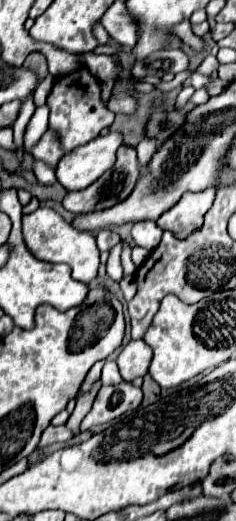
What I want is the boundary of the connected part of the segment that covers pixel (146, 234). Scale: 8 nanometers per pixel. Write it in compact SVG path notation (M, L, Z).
M142 220L132 226L132 240L142 248L156 248L162 238L162 228L154 220Z

